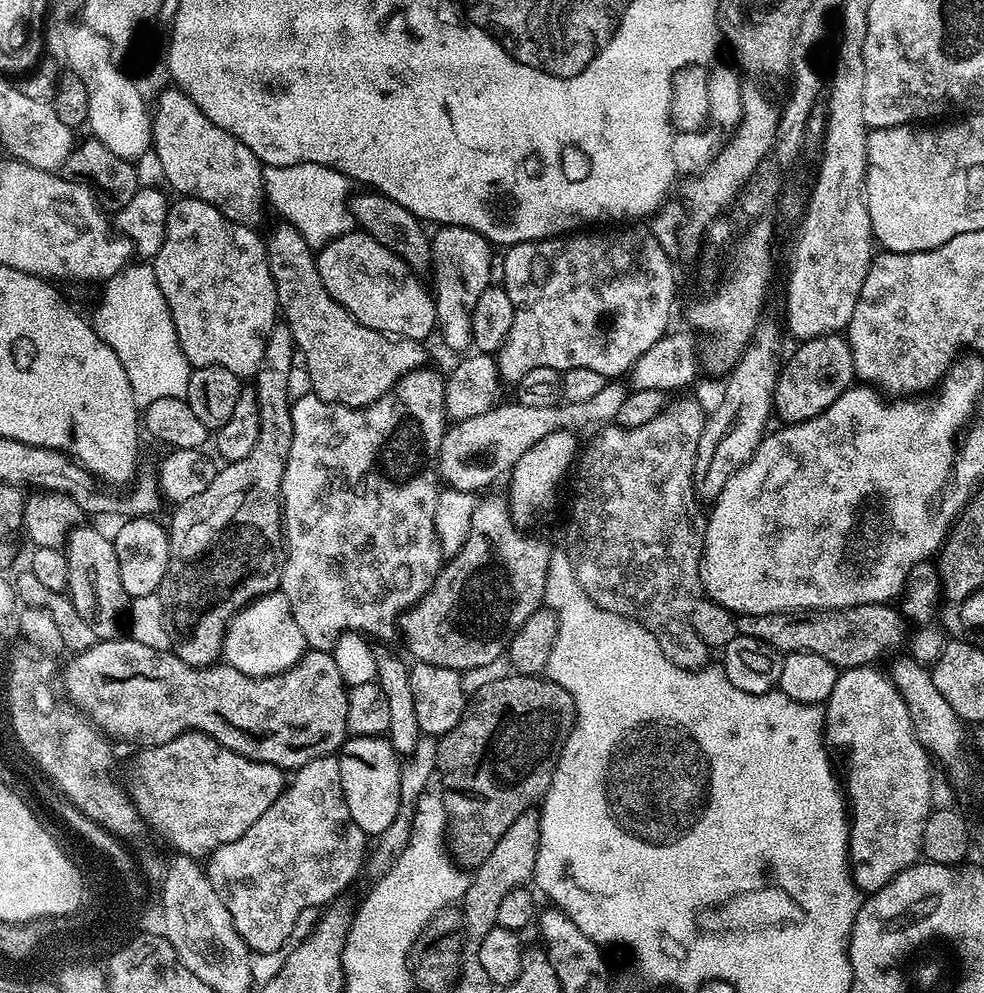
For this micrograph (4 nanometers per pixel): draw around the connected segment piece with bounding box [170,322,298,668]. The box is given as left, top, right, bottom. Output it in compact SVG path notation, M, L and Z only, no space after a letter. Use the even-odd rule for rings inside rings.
M278 322L272 327L272 334L268 339L266 346L266 354L262 358L260 368L254 377L254 387L256 390L256 401L260 406L260 437L254 446L254 450L250 450L250 454L241 460L234 460L225 463L223 467L217 471L214 482L210 484L209 489L202 490L202 494L196 495L195 498L186 498L179 501L175 505L176 513L172 516L172 524L170 523L170 543L174 549L174 560L178 565L181 564L180 573L176 576L176 589L172 592L172 604L170 600L170 631L172 634L171 651L182 662L189 664L191 668L206 668L215 665L221 659L224 651L224 640L228 634L228 627L232 620L244 608L247 608L253 601L260 599L261 596L268 596L271 592L280 588L280 579L284 573L286 563L286 535L284 531L284 521L282 519L282 484L284 482L284 467L288 464L288 455L292 446L292 406L290 403L290 395L288 396L288 379L292 376L292 367L298 364L298 349L291 330L288 325Z

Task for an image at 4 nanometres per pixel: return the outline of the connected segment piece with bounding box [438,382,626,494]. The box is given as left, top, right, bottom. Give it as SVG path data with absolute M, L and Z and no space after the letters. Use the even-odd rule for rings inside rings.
M606 382L602 386L602 390L598 390L598 394L594 394L594 398L590 398L586 402L577 404L561 402L554 406L526 406L519 402L513 402L513 404L500 402L496 407L486 410L486 414L478 414L478 418L457 420L445 431L442 438L438 461L439 479L447 487L459 492L479 493L479 488L490 487L499 476L507 477L518 460L522 458L522 454L551 432L564 429L579 430L578 428L588 428L591 424L609 423L611 425L616 419L618 410L622 407L625 395L626 388L623 388L620 382Z

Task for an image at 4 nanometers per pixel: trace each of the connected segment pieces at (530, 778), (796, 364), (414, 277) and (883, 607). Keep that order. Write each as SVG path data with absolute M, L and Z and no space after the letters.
M509 674L475 693L464 709L458 726L439 737L436 766L438 779L444 789L444 809L448 815L446 848L461 869L480 868L482 862L490 858L494 846L498 846L498 838L510 830L514 818L543 801L548 787L552 785L560 752L575 723L574 702L570 694L562 690L562 686L543 675Z
M843 335L819 336L795 346L792 357L783 361L776 388L772 391L775 415L780 415L785 425L801 424L822 414L854 384L852 351Z
M363 230L347 232L337 240L331 240L319 249L316 257L316 268L322 274L326 290L355 320L370 330L386 332L390 336L405 336L407 340L427 341L431 332L437 331L436 301L431 291L424 289L419 275L402 258L398 258L382 242L378 242Z
M891 603L863 604L849 608L809 608L807 611L775 612L774 614L750 614L749 616L736 616L736 630L741 636L758 638L758 642L766 642L782 653L813 652L822 654L826 662L830 662L837 670L845 668L867 668L875 665L880 655L905 643L906 632L900 625L902 616Z

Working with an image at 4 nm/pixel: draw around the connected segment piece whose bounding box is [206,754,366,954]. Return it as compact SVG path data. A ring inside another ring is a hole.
M333 754L331 756L323 756L322 758L314 758L310 762L306 762L301 768L295 769L293 778L290 783L281 792L280 797L273 802L270 810L266 810L266 814L262 814L262 818L258 818L258 822L254 822L254 826L250 826L250 830L241 840L235 840L233 844L224 844L220 848L213 850L212 855L207 857L206 871L209 880L212 881L214 890L222 898L222 902L226 906L226 910L230 910L230 918L234 922L234 926L238 930L238 934L243 938L253 953L258 952L276 952L288 939L292 936L292 931L296 928L296 923L300 920L300 915L307 908L316 908L319 904L328 904L356 875L360 872L360 867L364 864L364 843L366 837L363 830L358 826L358 822L354 822L354 818L350 818L350 810L346 806L346 798L342 790L342 774L340 773L340 757Z

